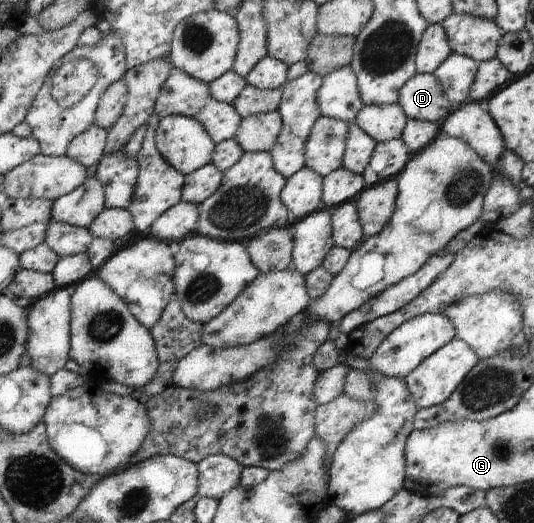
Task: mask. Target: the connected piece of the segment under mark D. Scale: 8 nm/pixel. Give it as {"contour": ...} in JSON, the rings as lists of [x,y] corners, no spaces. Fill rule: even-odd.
{"contour":[[[418,72],[400,89],[398,104],[409,119],[437,123],[455,107],[433,74]]]}

